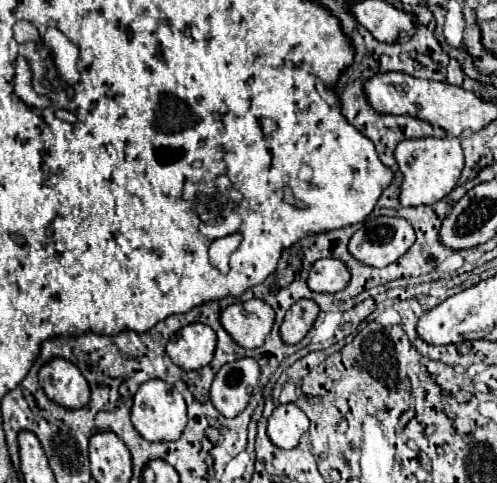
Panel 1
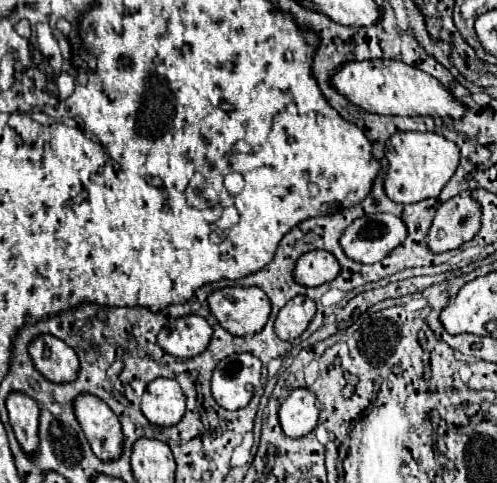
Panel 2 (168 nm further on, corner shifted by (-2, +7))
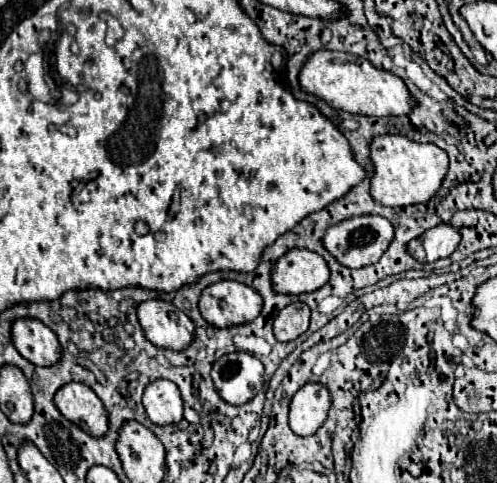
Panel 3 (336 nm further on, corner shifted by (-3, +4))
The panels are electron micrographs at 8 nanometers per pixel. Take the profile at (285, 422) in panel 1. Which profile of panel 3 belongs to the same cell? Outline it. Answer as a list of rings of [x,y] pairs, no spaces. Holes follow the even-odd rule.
[[[307,383],[291,399],[289,427],[293,429],[293,433],[301,437],[313,435],[327,419],[329,407],[331,407],[329,391],[319,383]]]

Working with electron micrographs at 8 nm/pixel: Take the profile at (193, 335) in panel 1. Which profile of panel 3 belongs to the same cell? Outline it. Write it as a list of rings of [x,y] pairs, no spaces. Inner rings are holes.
[[[161,299],[141,303],[137,307],[137,317],[147,339],[157,347],[185,351],[195,337],[195,323]]]

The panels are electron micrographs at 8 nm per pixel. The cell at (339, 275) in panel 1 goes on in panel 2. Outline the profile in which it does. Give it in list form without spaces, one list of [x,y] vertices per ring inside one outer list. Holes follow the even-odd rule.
[[[312,250],[296,260],[292,276],[300,286],[312,288],[334,280],[336,272],[340,272],[340,264],[336,264],[336,258],[330,252]]]

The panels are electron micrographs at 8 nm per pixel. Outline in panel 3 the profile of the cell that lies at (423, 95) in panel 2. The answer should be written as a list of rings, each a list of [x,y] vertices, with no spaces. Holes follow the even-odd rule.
[[[317,51],[313,53],[299,73],[299,83],[305,91],[325,99],[331,107],[347,113],[387,117],[387,115],[409,115],[417,105],[415,97],[407,89],[405,81],[391,71],[379,69],[371,65],[371,61],[363,57],[355,57],[351,53],[339,51]]]

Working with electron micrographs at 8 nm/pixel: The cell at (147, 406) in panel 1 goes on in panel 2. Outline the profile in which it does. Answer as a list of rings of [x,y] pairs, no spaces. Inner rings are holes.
[[[156,378],[142,396],[142,414],[156,426],[178,424],[186,410],[186,398],[180,384],[172,378]]]

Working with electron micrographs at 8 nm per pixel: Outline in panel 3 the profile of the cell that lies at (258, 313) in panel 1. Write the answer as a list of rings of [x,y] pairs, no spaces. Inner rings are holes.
[[[219,281],[203,289],[199,311],[207,323],[221,329],[249,323],[261,313],[261,295],[243,283]]]

